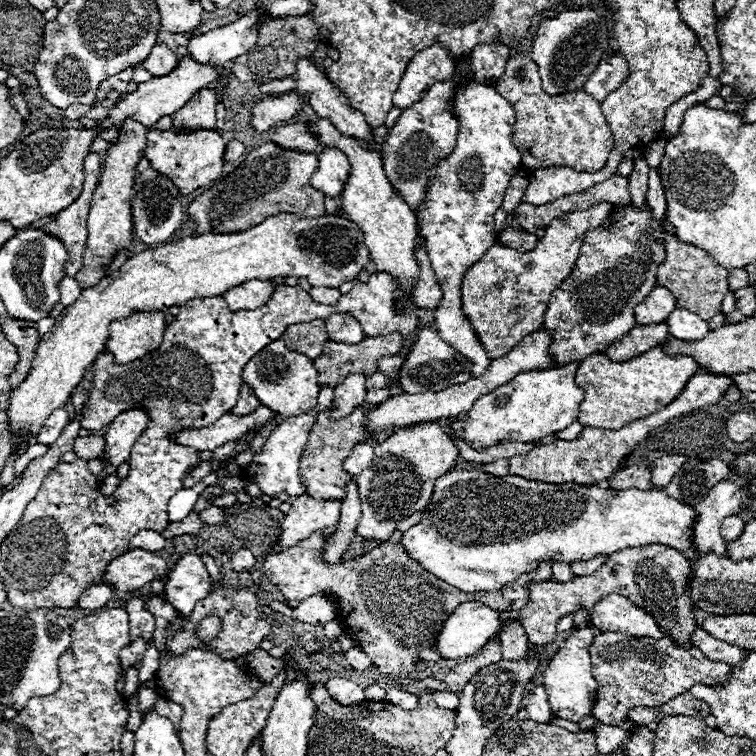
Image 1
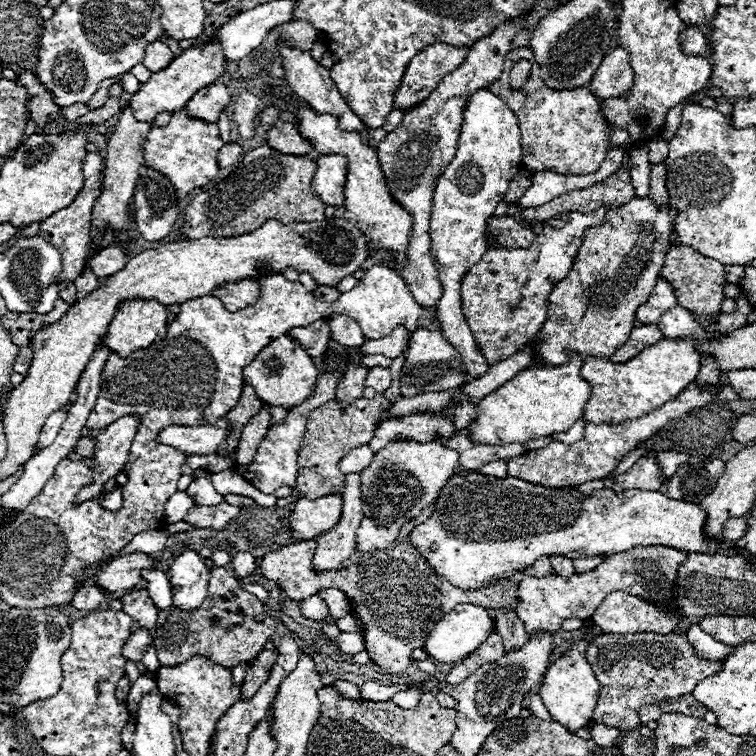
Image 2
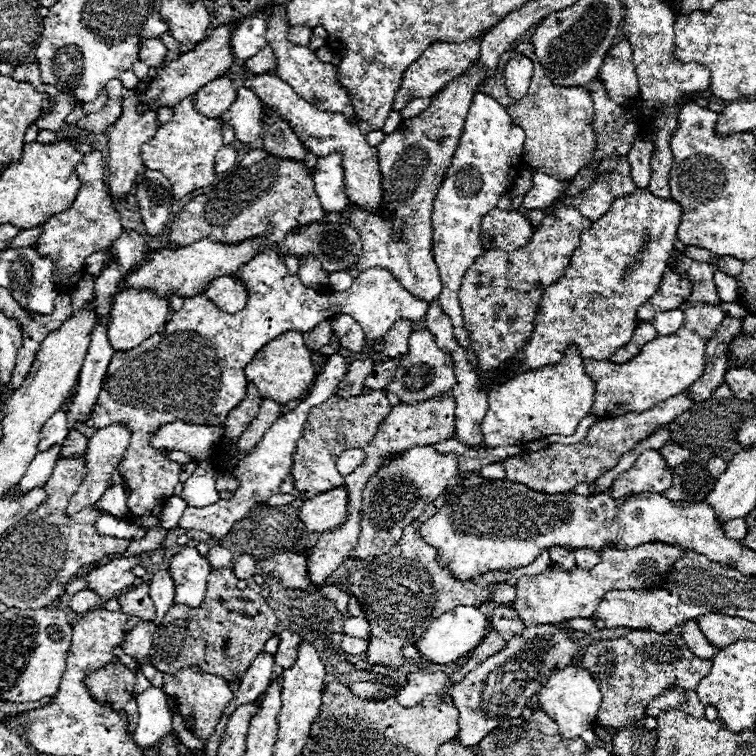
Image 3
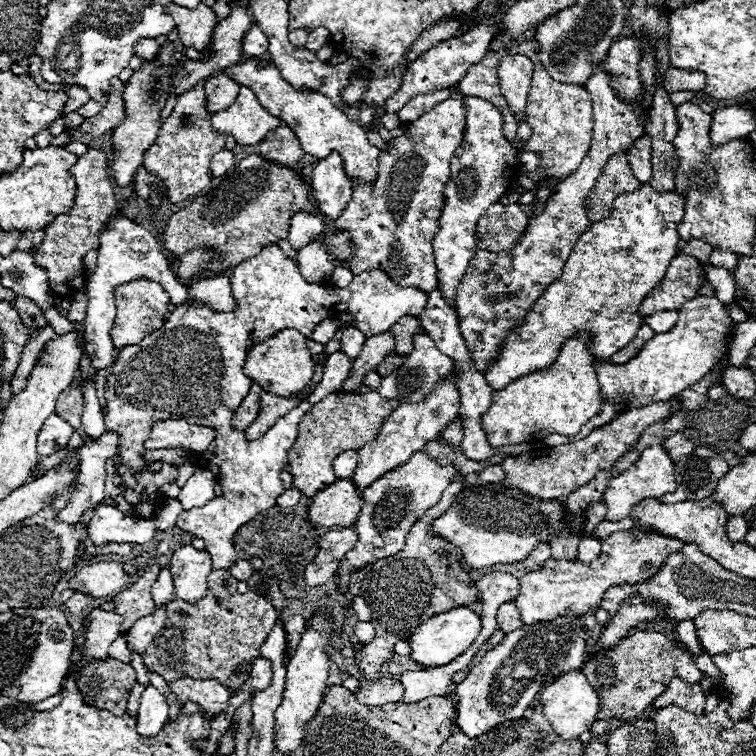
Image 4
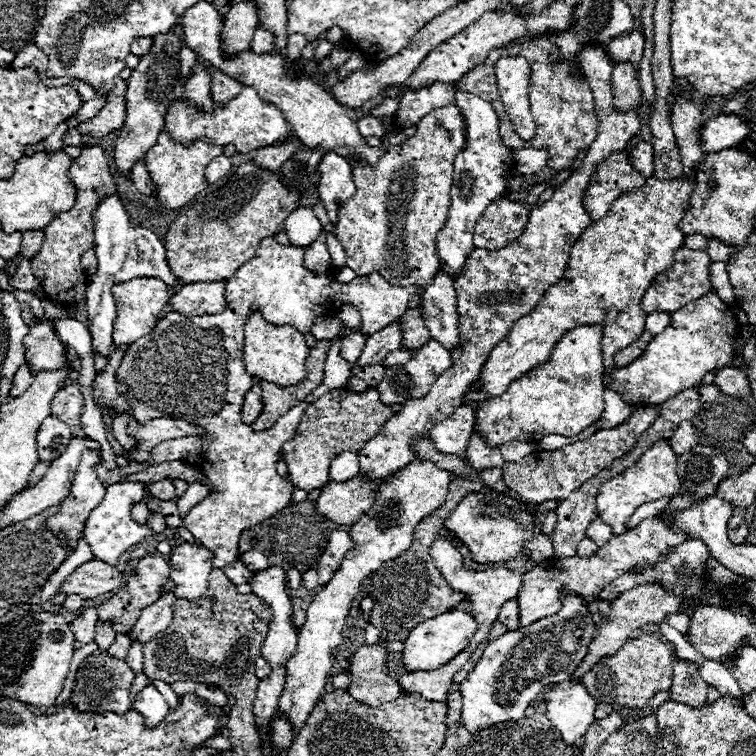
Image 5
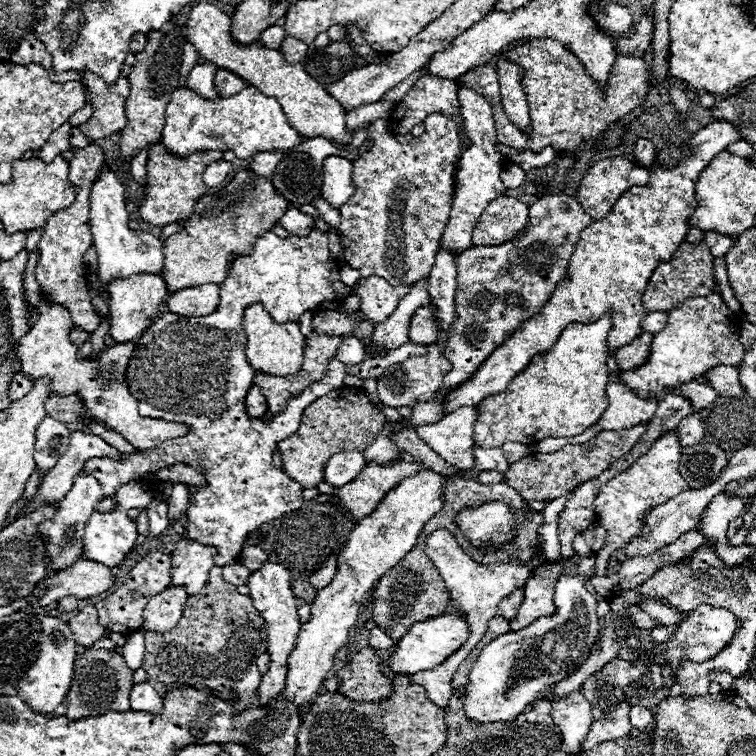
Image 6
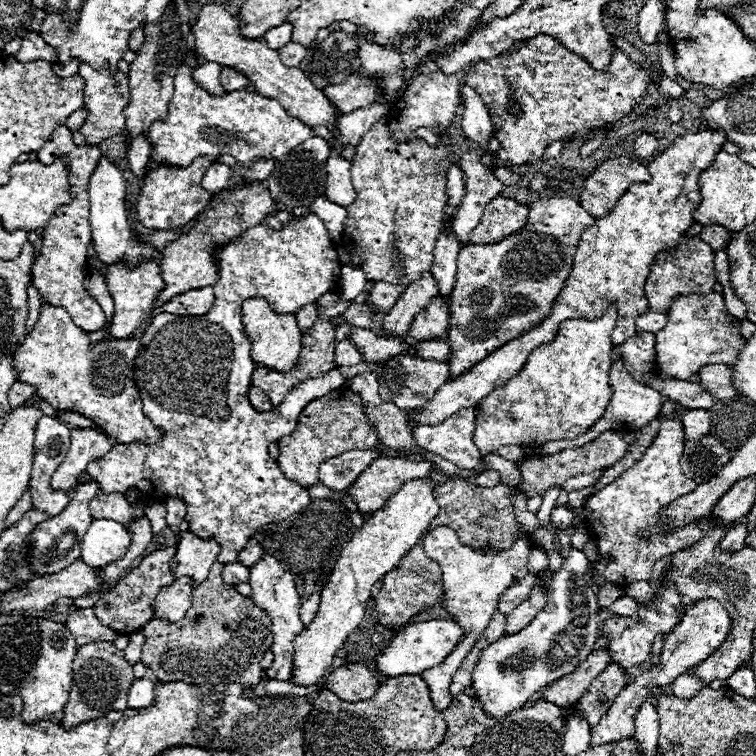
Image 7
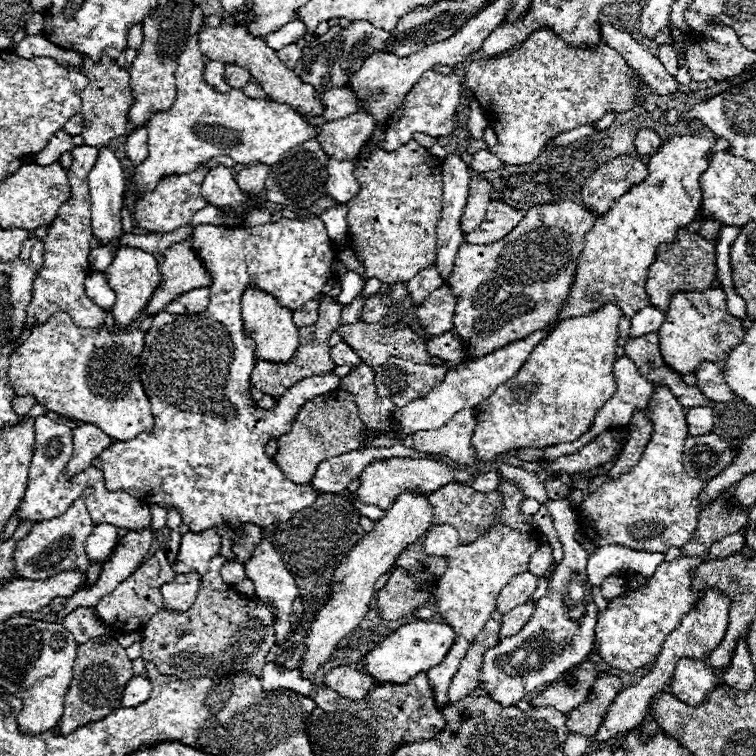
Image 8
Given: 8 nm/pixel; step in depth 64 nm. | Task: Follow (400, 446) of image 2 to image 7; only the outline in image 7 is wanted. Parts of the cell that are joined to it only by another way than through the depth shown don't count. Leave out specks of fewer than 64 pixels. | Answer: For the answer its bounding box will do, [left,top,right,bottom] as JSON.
[294,476,440,686]

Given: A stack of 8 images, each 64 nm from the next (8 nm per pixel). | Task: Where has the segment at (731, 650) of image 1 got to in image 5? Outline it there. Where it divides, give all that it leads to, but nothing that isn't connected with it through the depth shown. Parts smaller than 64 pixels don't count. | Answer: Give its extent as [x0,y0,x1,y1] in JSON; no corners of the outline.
[664,614,690,636]

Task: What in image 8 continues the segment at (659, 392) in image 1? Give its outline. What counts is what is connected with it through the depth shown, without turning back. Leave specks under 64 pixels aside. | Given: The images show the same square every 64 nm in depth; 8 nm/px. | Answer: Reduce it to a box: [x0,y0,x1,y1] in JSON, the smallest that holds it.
[658,288,744,376]

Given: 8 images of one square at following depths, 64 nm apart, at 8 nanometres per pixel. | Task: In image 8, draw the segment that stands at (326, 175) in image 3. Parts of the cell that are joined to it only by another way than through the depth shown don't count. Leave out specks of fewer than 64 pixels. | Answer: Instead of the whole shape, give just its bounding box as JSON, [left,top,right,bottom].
[326,160,358,204]

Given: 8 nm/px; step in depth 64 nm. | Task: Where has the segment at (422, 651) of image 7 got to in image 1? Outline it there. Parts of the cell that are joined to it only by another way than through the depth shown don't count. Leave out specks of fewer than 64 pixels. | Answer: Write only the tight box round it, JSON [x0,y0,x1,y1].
[436,602,500,658]

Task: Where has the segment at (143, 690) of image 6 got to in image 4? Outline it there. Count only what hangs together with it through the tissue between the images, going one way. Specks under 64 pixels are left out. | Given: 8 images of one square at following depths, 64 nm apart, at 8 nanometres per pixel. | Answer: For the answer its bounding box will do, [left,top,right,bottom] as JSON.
[136,686,170,738]

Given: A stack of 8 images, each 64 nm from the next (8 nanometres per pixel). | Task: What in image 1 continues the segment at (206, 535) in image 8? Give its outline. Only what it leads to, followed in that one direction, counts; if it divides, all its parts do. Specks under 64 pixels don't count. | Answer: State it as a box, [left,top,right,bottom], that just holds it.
[164,554,212,616]

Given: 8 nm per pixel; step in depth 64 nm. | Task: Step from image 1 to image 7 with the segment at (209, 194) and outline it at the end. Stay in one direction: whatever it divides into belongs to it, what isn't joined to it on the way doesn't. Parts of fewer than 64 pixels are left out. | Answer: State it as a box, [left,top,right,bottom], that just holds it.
[156,180,278,306]

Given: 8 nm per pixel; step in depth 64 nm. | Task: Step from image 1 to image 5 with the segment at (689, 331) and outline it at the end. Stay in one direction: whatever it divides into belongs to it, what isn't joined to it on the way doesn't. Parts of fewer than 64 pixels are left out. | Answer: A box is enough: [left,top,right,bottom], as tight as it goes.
[646,312,672,334]

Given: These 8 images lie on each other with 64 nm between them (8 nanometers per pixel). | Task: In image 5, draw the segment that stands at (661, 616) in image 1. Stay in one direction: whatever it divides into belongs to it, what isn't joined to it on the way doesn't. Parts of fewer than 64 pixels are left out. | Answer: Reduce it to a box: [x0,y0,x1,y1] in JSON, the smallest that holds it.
[518,518,686,626]

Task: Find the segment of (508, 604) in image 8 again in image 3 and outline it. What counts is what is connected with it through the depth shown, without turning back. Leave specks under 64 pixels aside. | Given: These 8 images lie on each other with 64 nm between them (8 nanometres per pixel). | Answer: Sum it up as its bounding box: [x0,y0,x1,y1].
[492,606,524,642]

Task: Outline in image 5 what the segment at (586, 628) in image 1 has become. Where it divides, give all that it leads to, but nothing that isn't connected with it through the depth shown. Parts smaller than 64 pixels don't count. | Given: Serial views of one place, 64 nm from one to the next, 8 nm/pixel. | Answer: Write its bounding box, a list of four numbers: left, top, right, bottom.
[542,680,596,744]

